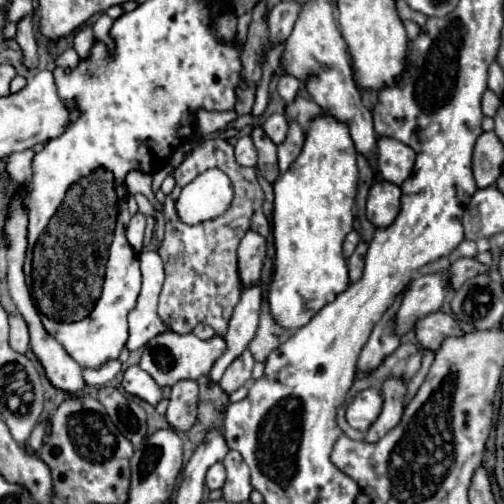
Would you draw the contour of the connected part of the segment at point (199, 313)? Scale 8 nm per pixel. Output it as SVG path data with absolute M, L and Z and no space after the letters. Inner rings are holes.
M221 137L207 139L203 147L195 149L187 157L187 161L179 169L175 169L173 177L177 185L166 196L163 203L165 237L157 249L157 253L165 263L165 283L159 295L159 317L167 325L167 331L189 333L197 323L207 323L215 329L217 335L225 335L225 329L229 325L235 305L239 303L241 287L243 287L239 277L239 267L237 267L237 247L245 231L249 231L251 227L251 217L255 213L255 207L263 205L263 189L257 181L255 169L237 165L233 157L233 145L229 145ZM211 167L221 169L231 179L235 189L235 199L231 207L225 211L225 215L193 227L183 225L175 211L175 199L179 197L179 191L187 183L191 183L199 173Z

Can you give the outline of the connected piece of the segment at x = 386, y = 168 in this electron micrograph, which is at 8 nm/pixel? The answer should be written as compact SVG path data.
M379 137L377 143L377 163L381 177L393 185L401 185L413 171L415 151L401 141Z

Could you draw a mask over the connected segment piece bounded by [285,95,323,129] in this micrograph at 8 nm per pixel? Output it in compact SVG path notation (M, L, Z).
M297 95L297 97L285 107L285 117L287 117L289 121L299 123L303 129L305 129L305 127L309 125L309 121L311 121L313 117L317 117L319 113L323 113L323 111L319 109L319 105L317 105L313 99L305 97L305 95Z

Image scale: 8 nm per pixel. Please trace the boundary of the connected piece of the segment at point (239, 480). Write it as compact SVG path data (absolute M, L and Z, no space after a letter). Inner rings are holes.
M229 451L223 459L227 469L227 481L223 485L223 499L233 503L245 503L251 497L251 481L249 481L249 467L245 465L243 457L237 451Z

